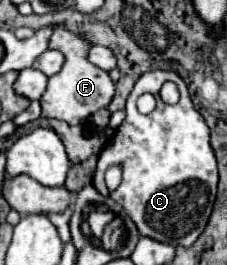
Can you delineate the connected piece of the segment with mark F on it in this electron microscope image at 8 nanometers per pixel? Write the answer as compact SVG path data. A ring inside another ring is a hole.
M57 26L49 40L49 48L63 52L65 62L63 62L61 72L49 78L47 92L41 96L41 108L43 108L41 116L43 118L57 118L67 124L79 124L81 120L85 120L87 116L105 108L111 102L111 98L115 94L115 84L105 70L97 68L95 64L91 64L87 60L89 42L85 42L83 36L73 34L69 30L65 30L63 26Z

